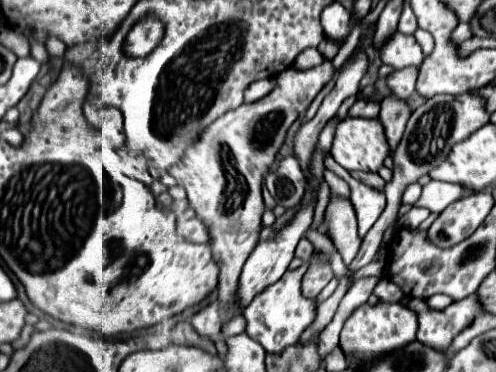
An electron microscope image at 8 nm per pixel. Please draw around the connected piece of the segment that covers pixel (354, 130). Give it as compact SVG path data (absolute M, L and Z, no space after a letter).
M346 118L338 124L332 142L332 158L346 168L362 172L378 172L390 148L384 140L384 128L378 120Z

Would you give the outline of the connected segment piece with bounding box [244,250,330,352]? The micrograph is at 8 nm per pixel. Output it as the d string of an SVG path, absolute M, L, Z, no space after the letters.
M314 252L310 260L306 260L300 268L296 270L286 270L286 274L270 284L268 288L264 288L260 294L254 296L254 300L250 302L250 306L244 310L244 318L246 318L246 334L250 338L254 338L256 342L260 342L268 352L282 352L286 346L296 344L296 340L300 338L300 334L314 322L316 318L316 310L318 310L318 302L316 298L306 298L302 294L302 278L308 270L308 264L312 260L320 260L320 262L328 262L330 258L324 252Z

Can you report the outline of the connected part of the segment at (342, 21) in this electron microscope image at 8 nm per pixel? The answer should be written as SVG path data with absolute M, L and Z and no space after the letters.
M332 2L322 10L322 28L328 38L344 40L350 34L348 20L350 12L340 2Z

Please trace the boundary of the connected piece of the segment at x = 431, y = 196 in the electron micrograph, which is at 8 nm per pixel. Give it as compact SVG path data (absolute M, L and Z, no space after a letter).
M430 180L424 188L422 188L422 196L420 202L416 206L424 206L432 212L442 212L448 204L456 202L458 198L462 198L466 194L466 188L462 188L460 184L452 184L452 182L440 182L440 180Z

